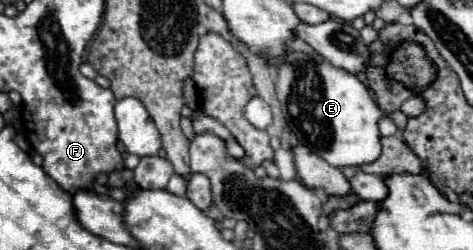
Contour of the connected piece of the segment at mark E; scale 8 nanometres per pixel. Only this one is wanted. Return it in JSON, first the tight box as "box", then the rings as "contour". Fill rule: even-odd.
{"box":[276,51,388,167],"contour":[[[288,51],[286,53],[286,63],[278,71],[276,79],[276,93],[282,105],[284,119],[292,133],[298,137],[302,145],[308,145],[318,157],[322,157],[326,163],[334,167],[362,167],[372,161],[376,161],[382,153],[380,145],[380,131],[378,131],[378,121],[388,115],[378,109],[374,99],[368,93],[368,87],[356,77],[350,75],[342,69],[332,67],[324,57],[318,53],[306,55],[298,51]]]}

